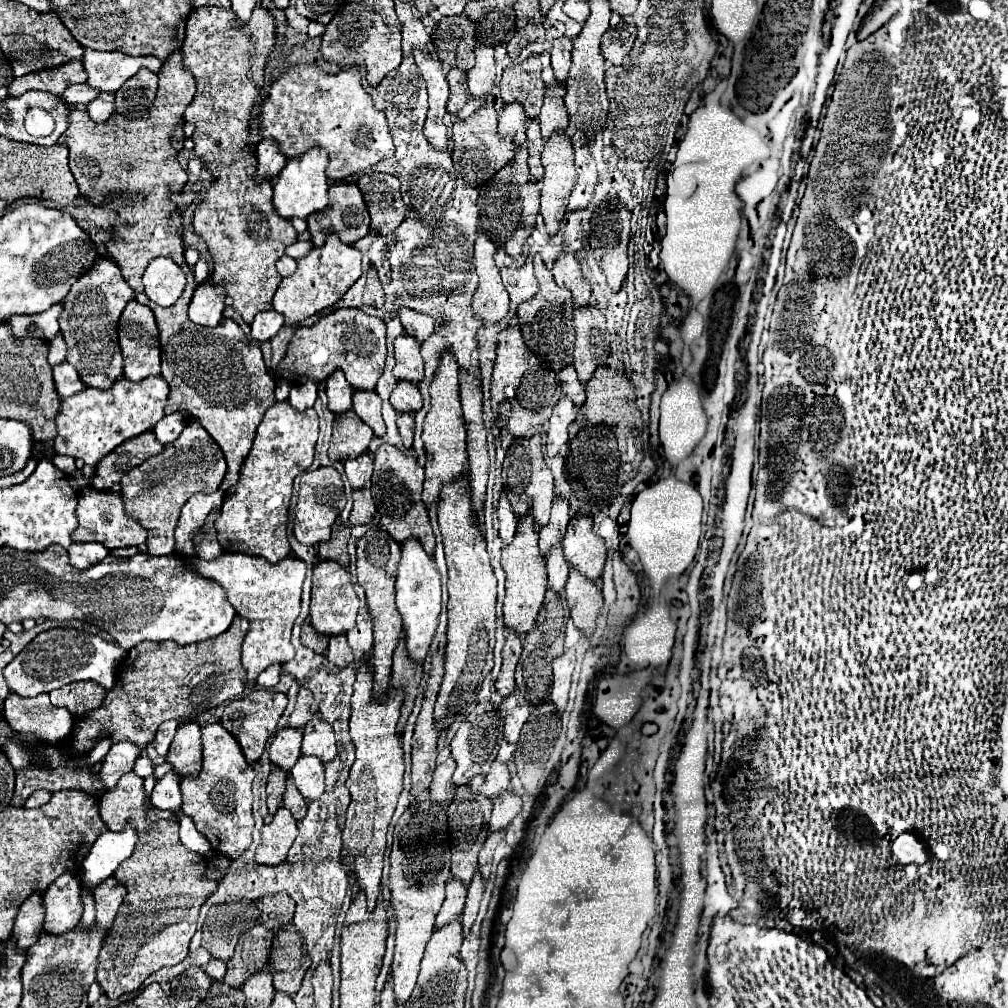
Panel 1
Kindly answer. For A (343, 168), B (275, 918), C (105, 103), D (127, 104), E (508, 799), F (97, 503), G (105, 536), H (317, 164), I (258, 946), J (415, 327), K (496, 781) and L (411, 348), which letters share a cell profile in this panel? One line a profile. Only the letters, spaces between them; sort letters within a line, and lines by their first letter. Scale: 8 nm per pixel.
A
B
C
D
E
F G
H
I
J
K
L

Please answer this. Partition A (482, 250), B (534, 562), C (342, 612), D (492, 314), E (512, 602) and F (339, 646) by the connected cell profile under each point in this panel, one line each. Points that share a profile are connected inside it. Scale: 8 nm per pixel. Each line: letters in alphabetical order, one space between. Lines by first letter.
A D
B E
C
F

